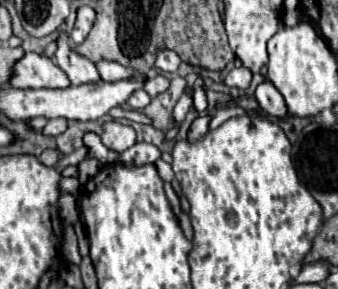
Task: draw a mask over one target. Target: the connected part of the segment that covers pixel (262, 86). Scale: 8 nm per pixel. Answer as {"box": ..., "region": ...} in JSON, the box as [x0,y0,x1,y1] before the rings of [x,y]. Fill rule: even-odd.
{"box":[255,81,287,119],"region":[[[263,81],[257,85],[255,89],[255,99],[259,101],[261,109],[271,115],[271,117],[277,117],[277,119],[283,119],[287,117],[287,107],[285,107],[285,101],[283,97],[279,95],[279,91],[275,89],[275,85],[271,81]]]}

